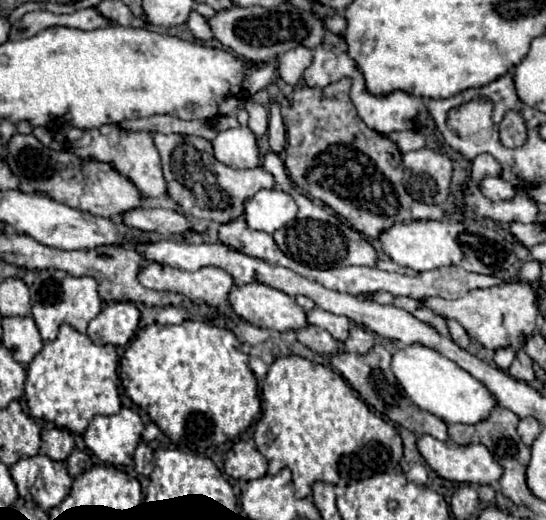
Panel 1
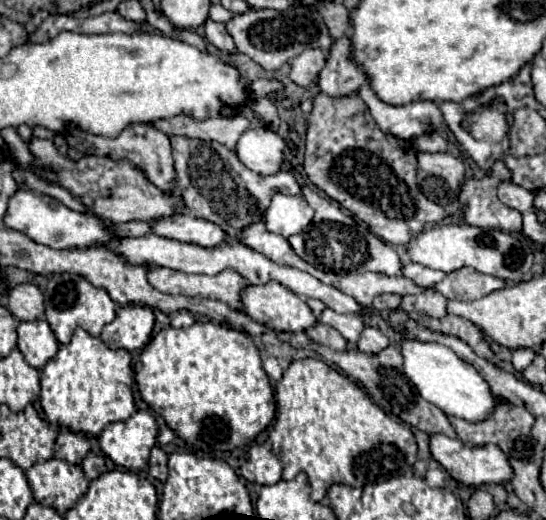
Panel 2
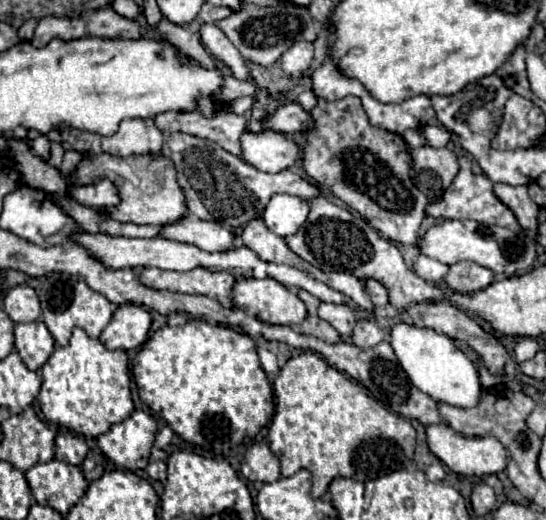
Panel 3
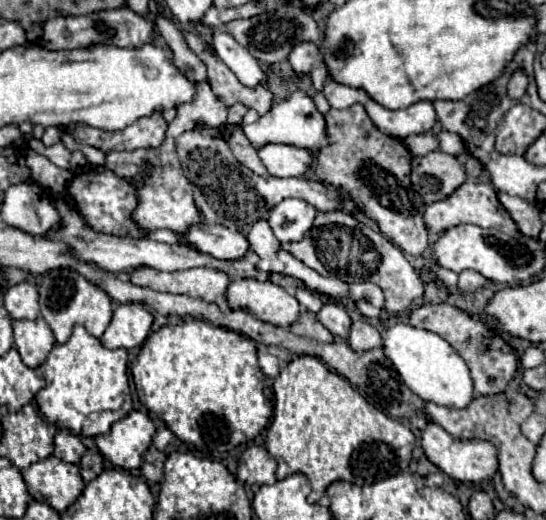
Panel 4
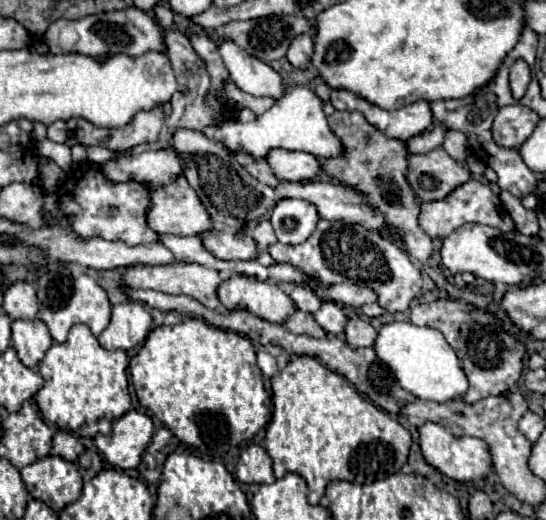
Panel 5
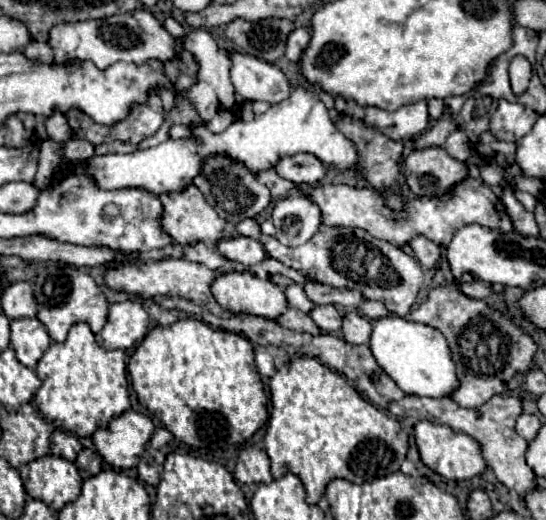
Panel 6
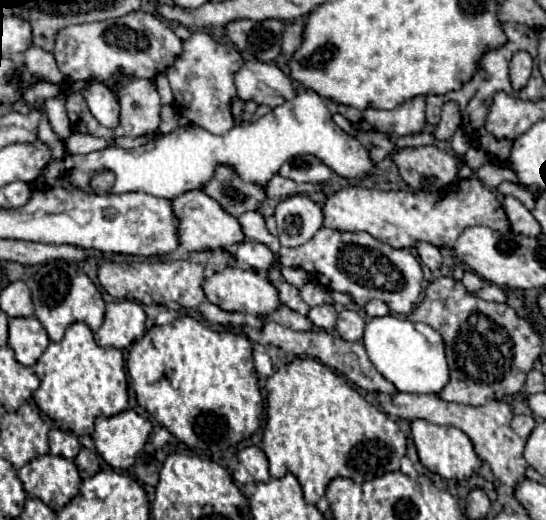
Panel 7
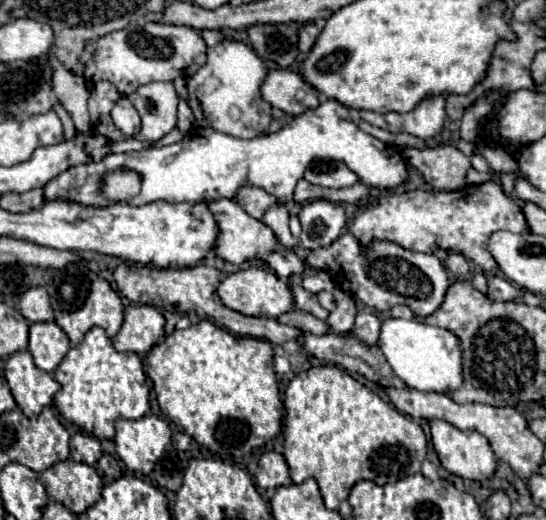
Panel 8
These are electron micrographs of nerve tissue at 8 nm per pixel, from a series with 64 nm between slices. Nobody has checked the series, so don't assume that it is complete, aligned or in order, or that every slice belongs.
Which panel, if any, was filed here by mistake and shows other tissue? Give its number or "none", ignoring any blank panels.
none

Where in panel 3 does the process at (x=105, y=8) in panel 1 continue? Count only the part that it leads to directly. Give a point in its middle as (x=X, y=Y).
(x=124, y=4)

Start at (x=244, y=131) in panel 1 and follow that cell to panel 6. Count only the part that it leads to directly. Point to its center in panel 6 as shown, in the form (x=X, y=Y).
(x=301, y=169)

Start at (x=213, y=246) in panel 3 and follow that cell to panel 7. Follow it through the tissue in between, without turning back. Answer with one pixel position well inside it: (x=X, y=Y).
(x=250, y=253)

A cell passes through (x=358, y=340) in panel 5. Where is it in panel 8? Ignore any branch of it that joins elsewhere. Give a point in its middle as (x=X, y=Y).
(x=367, y=327)

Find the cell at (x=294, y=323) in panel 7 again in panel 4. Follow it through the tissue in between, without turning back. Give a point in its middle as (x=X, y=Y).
(x=309, y=326)

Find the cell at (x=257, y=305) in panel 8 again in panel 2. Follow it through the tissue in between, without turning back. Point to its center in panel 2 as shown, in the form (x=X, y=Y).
(x=271, y=304)

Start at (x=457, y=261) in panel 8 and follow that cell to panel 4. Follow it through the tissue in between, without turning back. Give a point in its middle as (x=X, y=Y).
(x=376, y=170)

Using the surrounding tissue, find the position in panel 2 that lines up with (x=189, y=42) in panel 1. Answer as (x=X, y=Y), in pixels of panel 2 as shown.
(x=204, y=46)

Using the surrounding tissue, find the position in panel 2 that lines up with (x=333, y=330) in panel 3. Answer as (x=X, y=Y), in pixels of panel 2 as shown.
(x=334, y=334)

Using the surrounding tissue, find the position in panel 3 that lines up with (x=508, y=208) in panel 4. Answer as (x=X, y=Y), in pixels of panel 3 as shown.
(x=504, y=200)

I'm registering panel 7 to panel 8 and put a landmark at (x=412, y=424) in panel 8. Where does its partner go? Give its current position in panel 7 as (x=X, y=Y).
(x=390, y=420)

